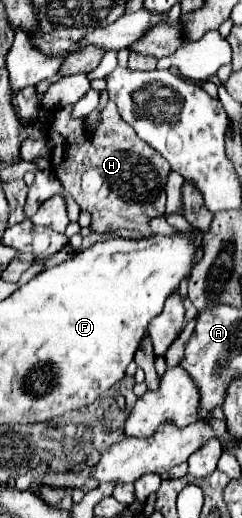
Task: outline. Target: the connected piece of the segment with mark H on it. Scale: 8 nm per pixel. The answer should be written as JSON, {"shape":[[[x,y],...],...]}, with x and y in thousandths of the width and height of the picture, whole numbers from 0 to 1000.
{"shape":[[[467,195],[417,210],[401,245],[376,261],[360,253],[360,230],[302,226],[293,214],[302,203],[227,214],[202,245],[202,268],[219,280],[211,319],[260,365],[302,376],[335,403],[384,415],[384,446],[550,442],[607,454],[607,427],[682,411],[674,357],[707,330],[698,315],[665,295],[566,264],[541,241],[500,230]]]}

